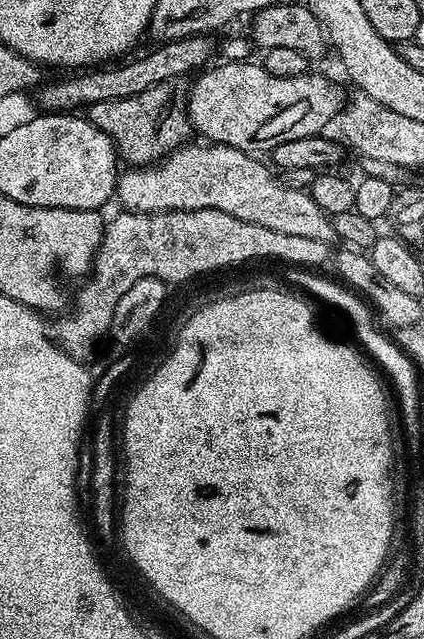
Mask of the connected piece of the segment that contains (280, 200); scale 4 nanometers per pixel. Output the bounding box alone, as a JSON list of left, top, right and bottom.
[117,144,336,244]

